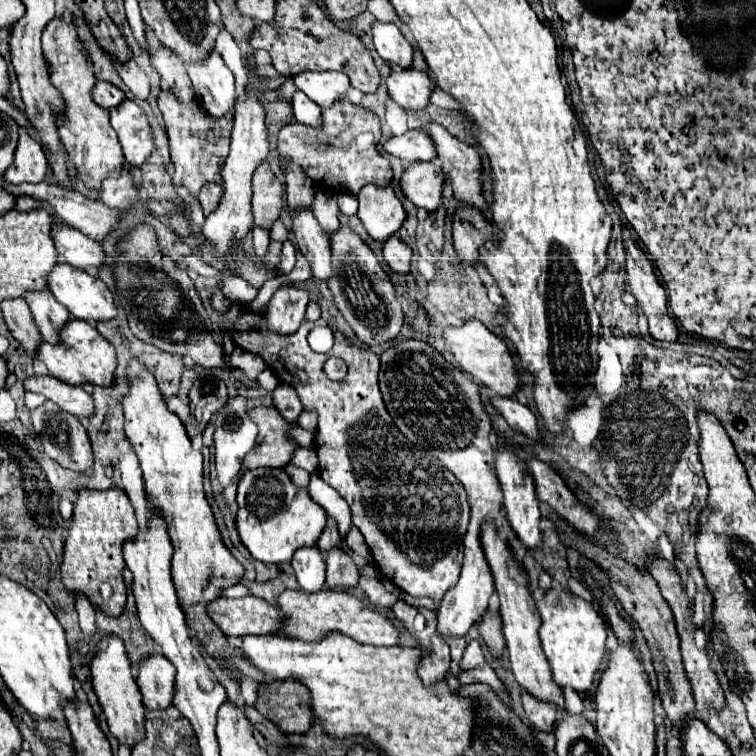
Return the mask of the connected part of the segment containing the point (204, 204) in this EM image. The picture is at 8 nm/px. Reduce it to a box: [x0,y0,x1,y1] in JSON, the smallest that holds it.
[199,184,221,216]

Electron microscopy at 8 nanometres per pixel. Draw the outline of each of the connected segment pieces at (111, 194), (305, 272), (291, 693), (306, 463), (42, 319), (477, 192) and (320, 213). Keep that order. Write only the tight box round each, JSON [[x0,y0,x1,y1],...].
[[71,172,139,208],[287,254,311,284],[253,680,313,734],[291,448,317,474],[25,288,69,344],[425,122,487,212],[313,192,339,236]]

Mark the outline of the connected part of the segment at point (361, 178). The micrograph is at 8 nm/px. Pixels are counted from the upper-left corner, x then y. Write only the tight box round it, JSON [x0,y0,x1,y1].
[277,90,393,194]

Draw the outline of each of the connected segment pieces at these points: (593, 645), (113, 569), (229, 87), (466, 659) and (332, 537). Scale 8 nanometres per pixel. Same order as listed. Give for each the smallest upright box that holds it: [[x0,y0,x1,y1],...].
[[537,588,607,694],[61,486,137,616],[187,52,237,118],[459,640,485,672],[317,518,343,554]]

